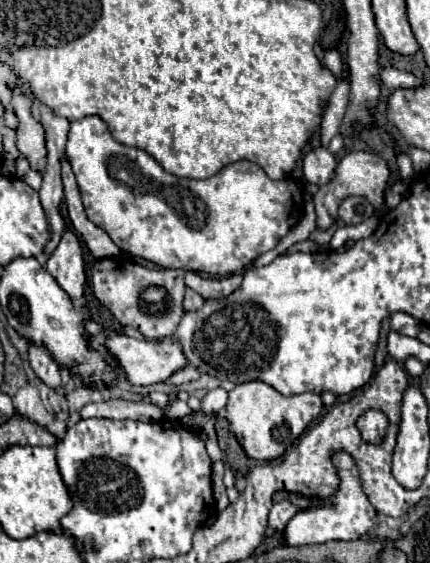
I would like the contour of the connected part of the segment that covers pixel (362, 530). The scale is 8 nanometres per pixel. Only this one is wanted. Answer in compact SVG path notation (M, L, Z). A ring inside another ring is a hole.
M338 450L332 454L332 462L334 462L334 468L340 476L338 490L332 496L322 498L320 500L322 506L300 510L298 514L294 514L290 518L290 522L286 524L286 530L284 530L288 546L324 544L330 540L358 540L358 538L370 534L378 526L376 508L372 506L372 502L364 494L364 484L358 474L358 468L354 464L354 458L348 452Z

